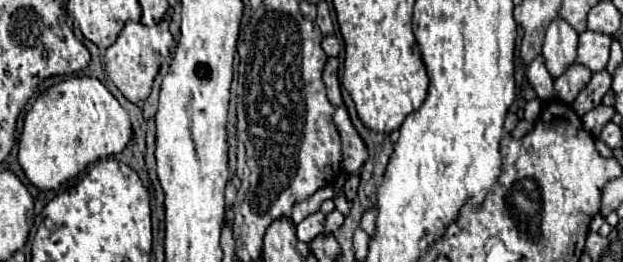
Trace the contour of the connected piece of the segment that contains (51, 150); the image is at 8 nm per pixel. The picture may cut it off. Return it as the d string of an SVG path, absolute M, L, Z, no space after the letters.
M75 76L49 86L25 116L19 136L19 164L39 190L59 188L91 162L119 154L131 140L129 114L93 76Z

